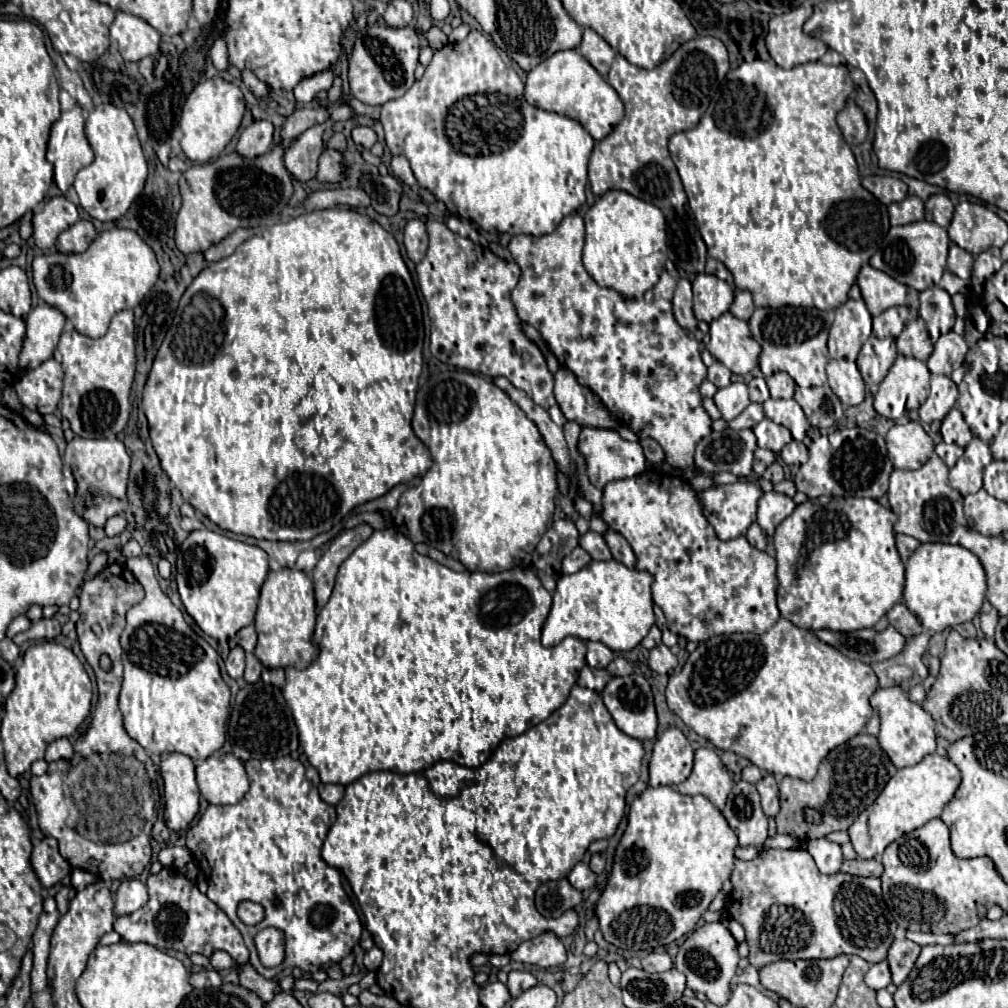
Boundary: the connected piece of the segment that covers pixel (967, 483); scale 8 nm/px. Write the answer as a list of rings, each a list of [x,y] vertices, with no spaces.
[[[974,437],[958,463],[950,469],[950,487],[960,491],[964,497],[980,491],[983,487],[984,468],[992,460],[989,444]]]

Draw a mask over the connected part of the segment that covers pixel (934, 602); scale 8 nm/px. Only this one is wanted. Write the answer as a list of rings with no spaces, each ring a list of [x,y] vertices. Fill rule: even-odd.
[[[922,543],[906,561],[904,603],[926,629],[944,631],[978,615],[986,597],[986,573],[980,559],[962,545]]]

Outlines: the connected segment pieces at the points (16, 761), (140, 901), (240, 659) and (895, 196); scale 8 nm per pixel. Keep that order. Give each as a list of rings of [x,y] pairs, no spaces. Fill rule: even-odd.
[[[54,641],[32,645],[24,653],[16,673],[16,687],[4,705],[2,745],[8,773],[12,777],[26,773],[36,759],[44,757],[44,751],[52,741],[74,735],[90,713],[90,701],[92,683],[84,665],[70,649]]]
[[[124,879],[116,891],[116,907],[114,913],[118,917],[130,915],[136,909],[140,909],[148,901],[146,885],[140,879]]]
[[[234,647],[234,649],[230,651],[228,659],[226,659],[226,671],[228,671],[228,675],[230,675],[232,679],[242,677],[244,665],[246,665],[246,661],[244,661],[244,649],[242,649],[242,647]]]
[[[872,175],[872,177],[864,177],[864,179],[862,179],[862,185],[864,185],[880,203],[884,203],[884,205],[902,201],[902,199],[908,195],[906,183],[902,183],[900,179],[894,179],[894,177],[878,177],[878,175]]]

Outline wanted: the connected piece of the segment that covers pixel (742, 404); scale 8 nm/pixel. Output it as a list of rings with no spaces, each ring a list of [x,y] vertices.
[[[730,383],[728,387],[720,389],[714,395],[714,403],[726,421],[738,417],[750,405],[746,383]]]

